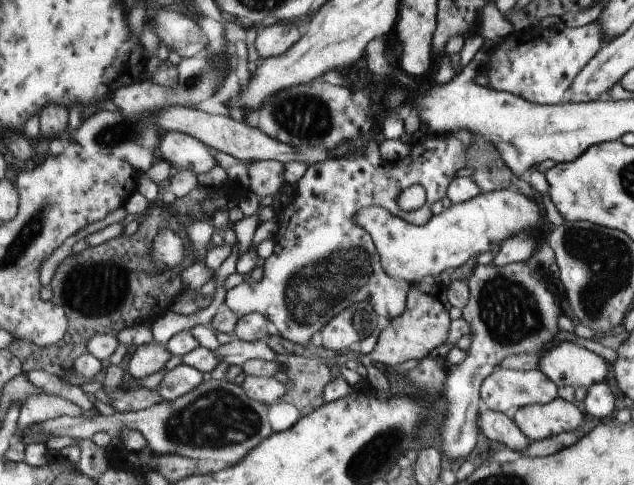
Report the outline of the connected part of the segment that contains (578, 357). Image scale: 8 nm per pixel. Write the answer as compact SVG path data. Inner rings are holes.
M554 343L538 355L537 368L542 375L546 375L558 388L565 385L576 389L577 387L588 387L593 383L604 382L608 373L605 361L602 357L572 343Z

